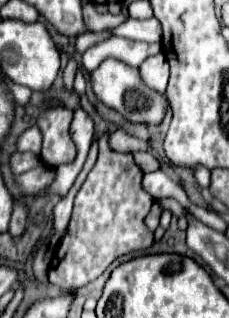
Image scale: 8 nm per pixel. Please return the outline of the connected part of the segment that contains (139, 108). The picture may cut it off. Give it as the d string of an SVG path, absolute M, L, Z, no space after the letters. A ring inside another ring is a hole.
M100 63L100 67L92 71L92 89L98 99L134 123L160 123L166 113L166 95L152 93L148 87L144 87L140 83L138 69L126 63Z

